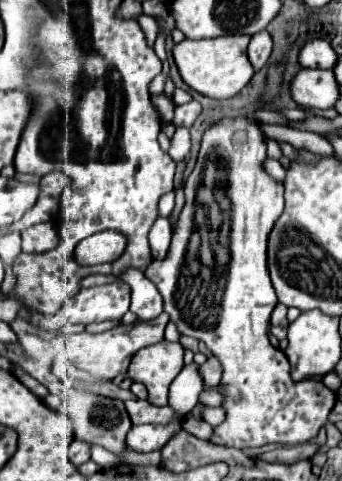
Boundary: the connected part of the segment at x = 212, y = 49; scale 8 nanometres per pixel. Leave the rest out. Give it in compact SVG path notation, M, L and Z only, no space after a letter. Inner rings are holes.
M234 34L234 36L220 36L210 40L182 40L172 48L174 62L182 80L196 92L210 96L210 98L232 98L236 96L254 76L252 64L246 56L246 46L250 36Z

